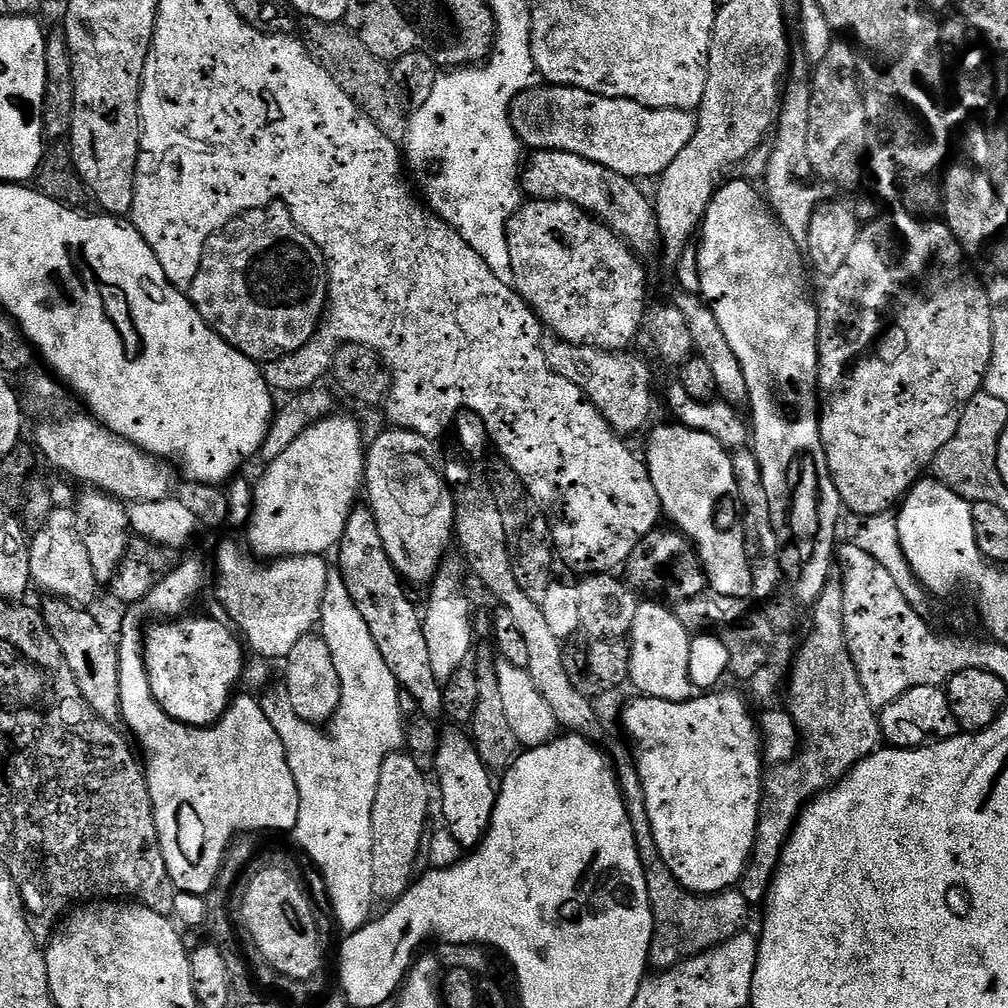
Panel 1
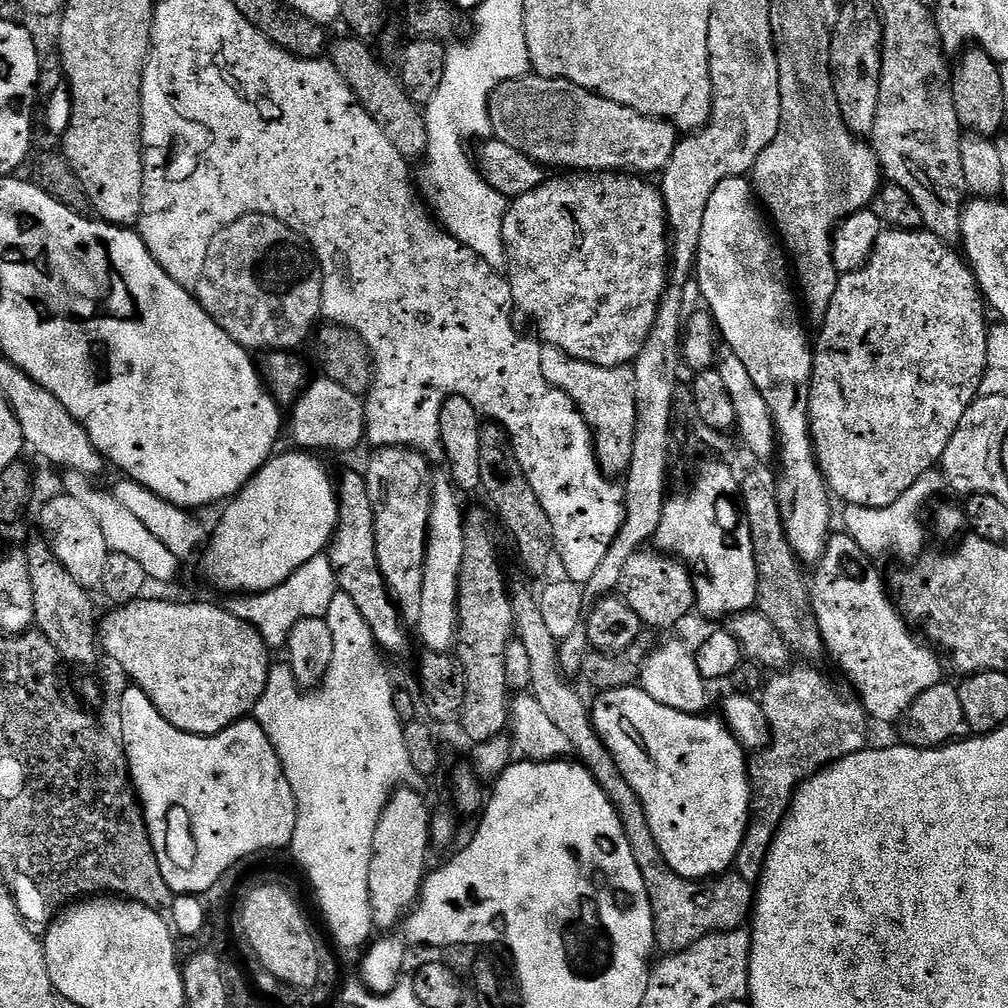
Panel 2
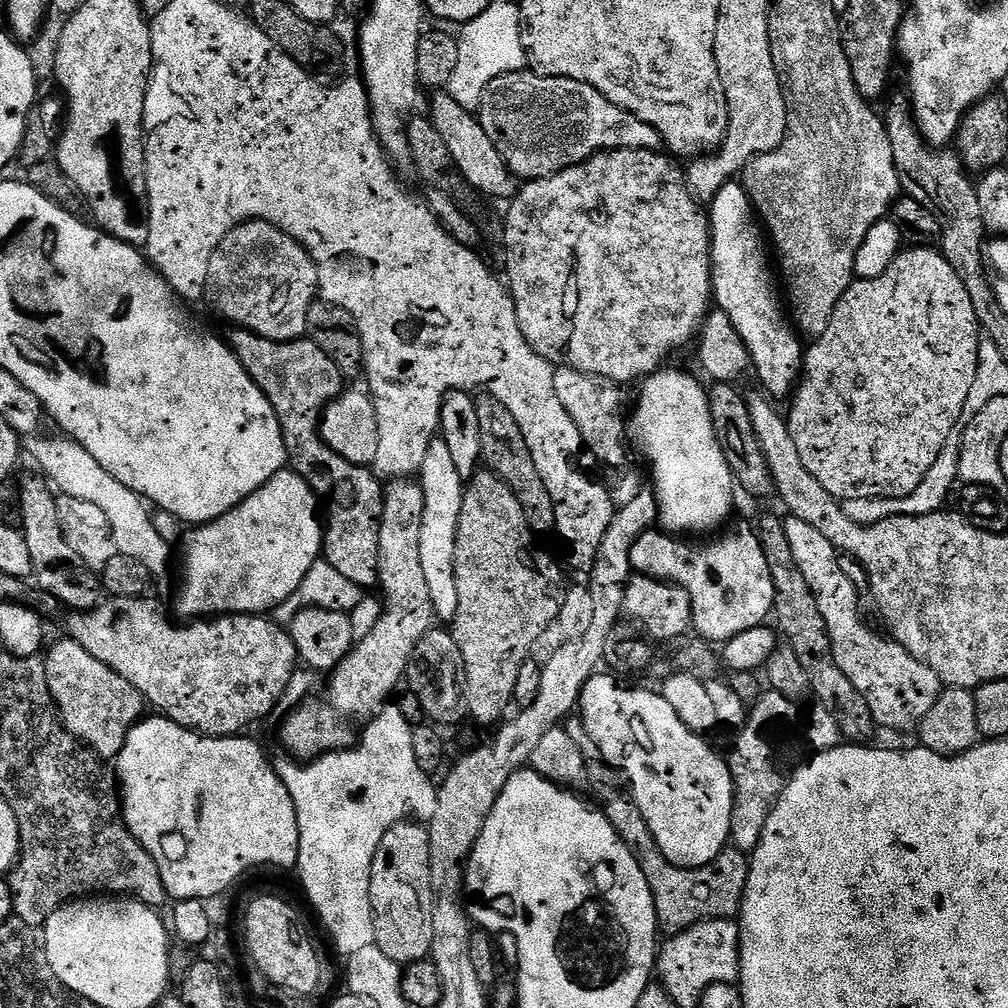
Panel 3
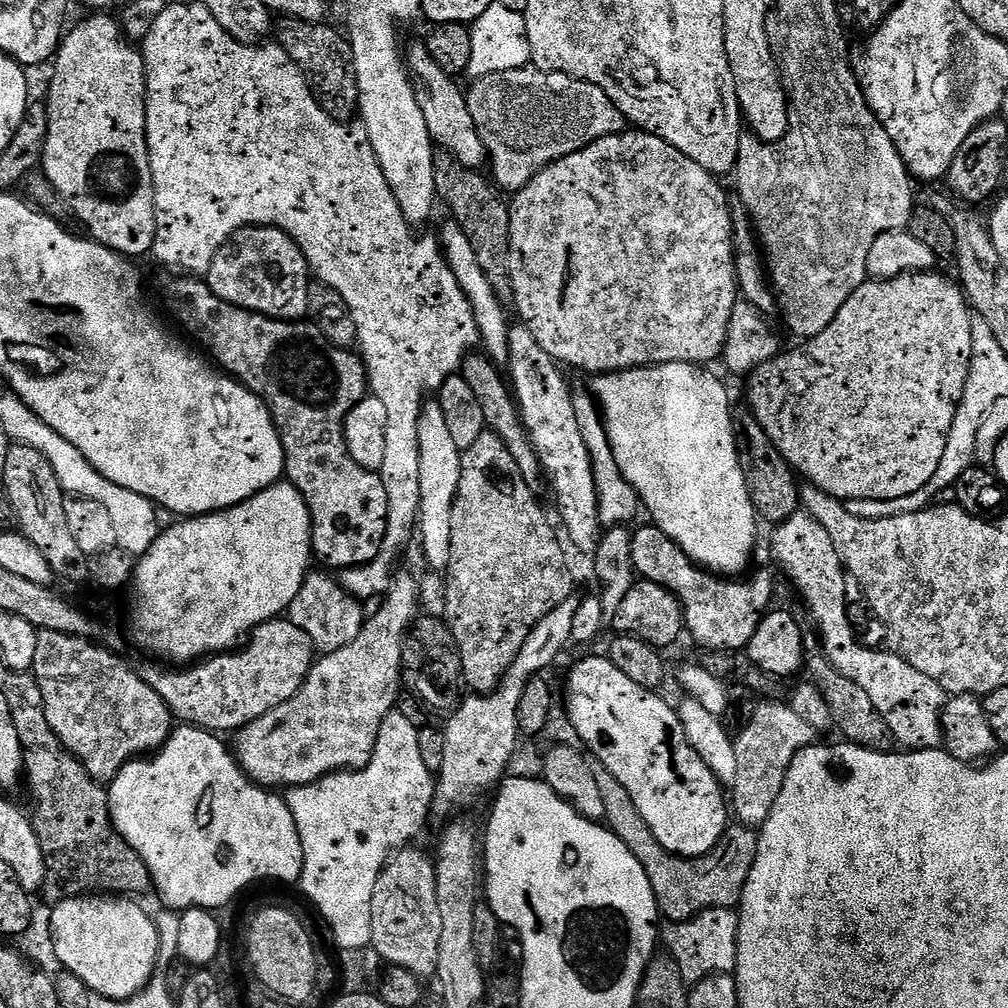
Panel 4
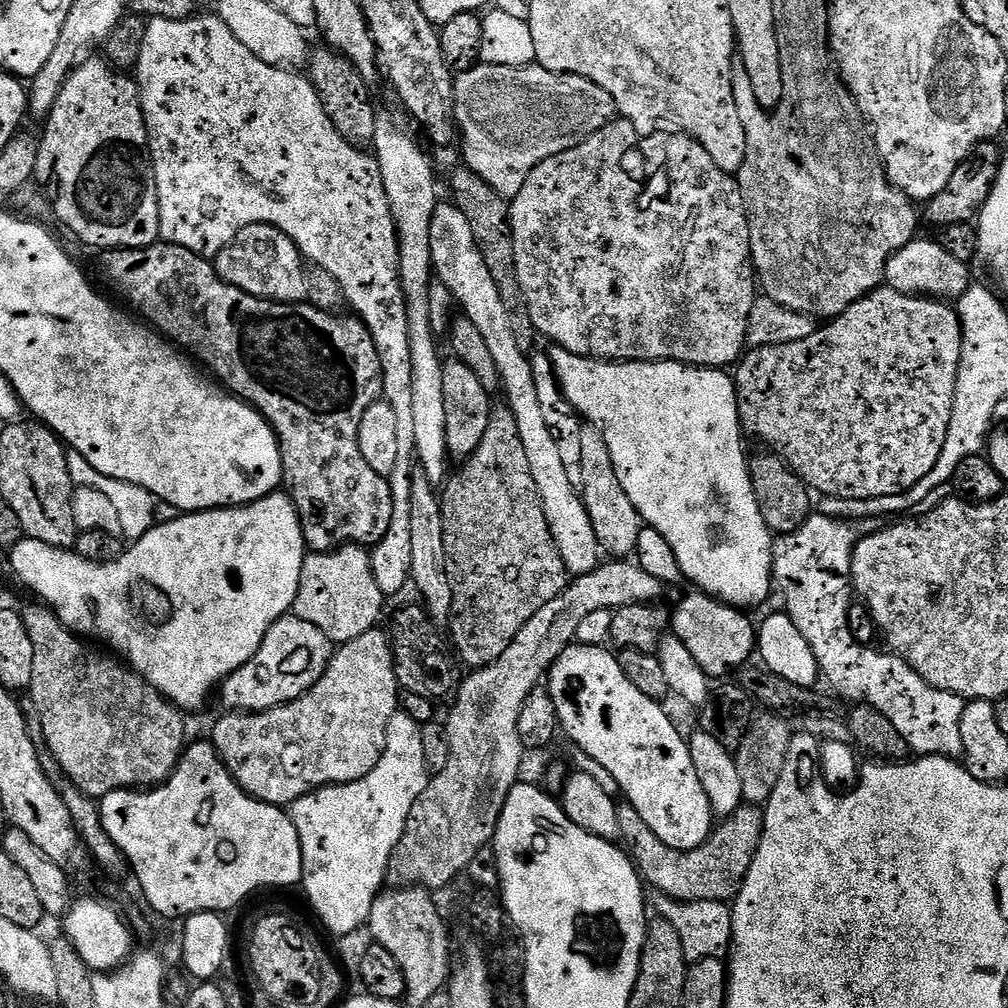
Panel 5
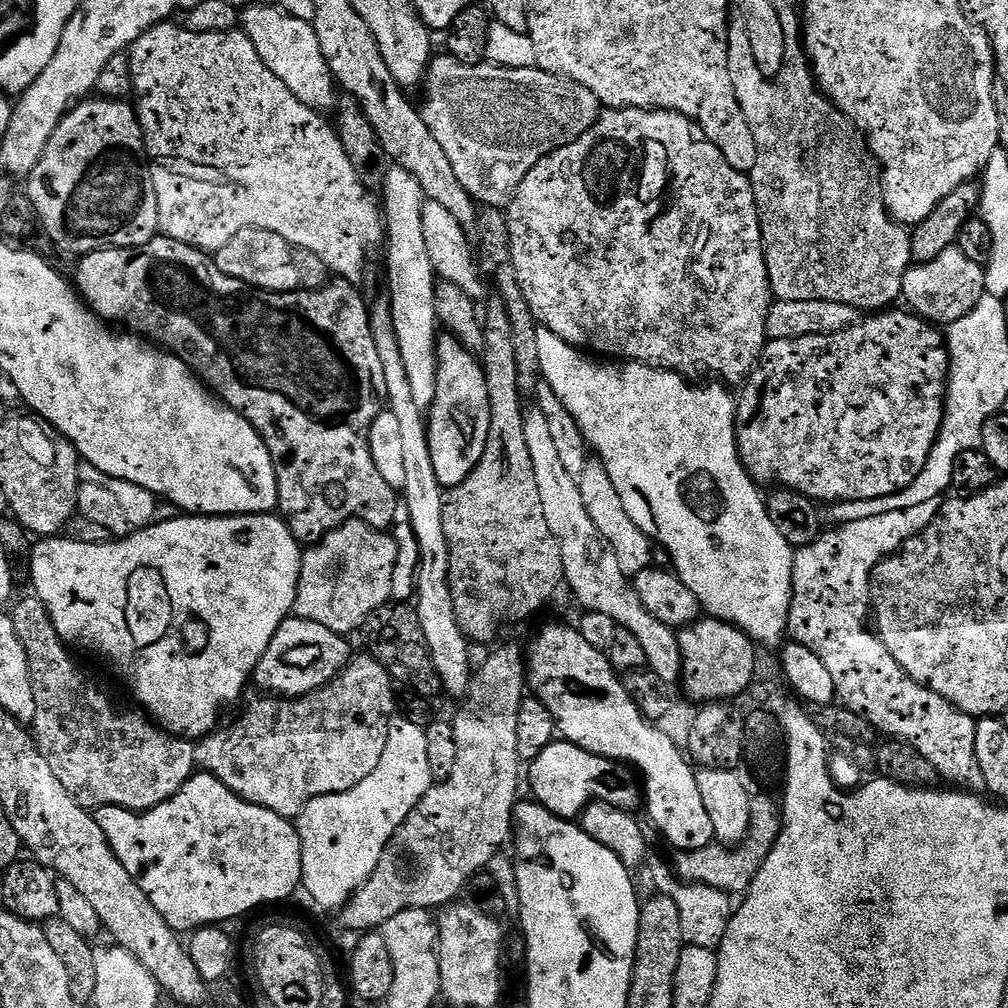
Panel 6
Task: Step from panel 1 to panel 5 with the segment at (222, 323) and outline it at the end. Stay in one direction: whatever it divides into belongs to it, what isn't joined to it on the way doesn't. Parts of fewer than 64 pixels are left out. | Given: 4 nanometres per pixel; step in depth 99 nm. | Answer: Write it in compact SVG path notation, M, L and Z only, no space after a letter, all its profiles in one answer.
M269 224L246 226L214 257L214 263L220 279L260 300L299 304L306 297L304 257L289 236Z

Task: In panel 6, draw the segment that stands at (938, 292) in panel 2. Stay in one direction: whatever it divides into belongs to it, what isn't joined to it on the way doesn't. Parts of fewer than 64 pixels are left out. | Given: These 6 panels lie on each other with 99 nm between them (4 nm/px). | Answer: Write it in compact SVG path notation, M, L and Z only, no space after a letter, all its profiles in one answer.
M884 310L879 314L872 314L869 318L861 319L859 324L853 328L847 328L841 332L835 332L829 336L807 336L806 338L794 338L793 340L769 340L764 345L764 352L760 356L760 361L755 368L748 373L743 381L740 396L738 392L738 403L736 406L736 449L740 452L740 461L744 464L744 469L748 471L749 476L756 481L757 485L772 484L768 486L779 486L789 488L791 492L797 492L803 496L810 497L811 500L817 502L843 502L846 500L877 500L883 496L889 496L895 492L905 492L910 486L910 482L914 482L914 478L918 478L918 474L922 474L922 470L926 466L926 458L930 458L930 450L934 446L934 442L940 433L940 427L944 421L944 402L948 391L948 346L946 336L937 325L927 321L922 316L917 316L911 311L892 312L896 310Z

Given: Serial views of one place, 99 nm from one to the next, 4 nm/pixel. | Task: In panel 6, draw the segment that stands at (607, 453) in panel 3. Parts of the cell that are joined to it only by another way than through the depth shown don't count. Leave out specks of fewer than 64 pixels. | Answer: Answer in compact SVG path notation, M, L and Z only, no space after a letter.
M599 458L585 460L578 473L578 490L582 490L582 503L586 505L590 518L594 518L594 526L598 526L598 530L602 530L602 534L608 539L624 575L634 578L642 570L653 567L653 541L649 540L641 528L634 526L634 518L626 514L626 506L622 506L622 498L618 498L618 490L614 487L614 482L610 482L610 474Z

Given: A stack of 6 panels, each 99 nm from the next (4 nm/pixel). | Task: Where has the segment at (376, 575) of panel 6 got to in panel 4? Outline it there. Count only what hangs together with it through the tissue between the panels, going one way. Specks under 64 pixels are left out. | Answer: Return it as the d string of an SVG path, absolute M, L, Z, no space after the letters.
M315 572L305 576L302 590L298 590L298 598L294 598L286 616L294 626L308 635L317 653L327 654L342 650L342 646L350 646L350 642L358 638L358 634L364 629L366 611L364 612L365 605L351 596L341 586L339 579L332 577L331 580L330 577Z

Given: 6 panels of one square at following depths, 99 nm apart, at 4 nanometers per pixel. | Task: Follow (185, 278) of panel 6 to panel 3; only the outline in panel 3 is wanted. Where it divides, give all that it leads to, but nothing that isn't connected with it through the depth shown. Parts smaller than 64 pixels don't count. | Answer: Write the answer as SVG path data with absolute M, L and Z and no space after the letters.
M244 328L232 330L226 343L242 362L246 374L266 394L280 423L280 433L288 451L291 471L297 472L312 487L317 497L328 503L323 525L323 559L342 578L350 578L360 589L376 588L380 578L378 534L384 505L381 477L371 467L355 464L338 454L320 436L320 417L328 403L346 388L344 373L334 366L330 354L311 340L267 340Z

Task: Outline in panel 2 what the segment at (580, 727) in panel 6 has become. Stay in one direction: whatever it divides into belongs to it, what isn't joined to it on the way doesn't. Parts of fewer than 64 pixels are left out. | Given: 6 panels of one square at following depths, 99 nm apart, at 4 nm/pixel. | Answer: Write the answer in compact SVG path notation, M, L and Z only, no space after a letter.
M639 686L601 691L596 697L598 697L597 700L591 701L590 704L592 725L595 726L596 733L599 734L602 742L610 750L618 770L622 770L622 774L626 778L626 782L630 782L634 794L638 794L640 805L646 814L646 822L650 826L650 834L654 838L664 861L671 866L673 872L687 880L710 880L725 875L735 865L738 846L744 837L748 810L752 806L752 791L748 785L746 749L734 738L734 734L719 715L686 714L678 710L670 710L670 706L662 706L662 702L654 702L654 698L650 698L650 694L646 694L644 689Z

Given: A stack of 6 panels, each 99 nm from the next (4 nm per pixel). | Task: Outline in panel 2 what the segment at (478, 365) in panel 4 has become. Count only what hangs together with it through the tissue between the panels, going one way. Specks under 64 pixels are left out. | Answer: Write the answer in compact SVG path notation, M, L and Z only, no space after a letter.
M495 422L481 423L478 454L482 465L480 488L496 507L496 512L516 547L516 556L520 559L521 566L528 572L546 571L548 563L551 560L553 563L556 550L554 526L550 526L550 518L546 518L546 510L542 510L542 502L538 494L534 494L534 486L526 482L526 474L522 474L522 466L518 466L518 458L512 449L508 432Z

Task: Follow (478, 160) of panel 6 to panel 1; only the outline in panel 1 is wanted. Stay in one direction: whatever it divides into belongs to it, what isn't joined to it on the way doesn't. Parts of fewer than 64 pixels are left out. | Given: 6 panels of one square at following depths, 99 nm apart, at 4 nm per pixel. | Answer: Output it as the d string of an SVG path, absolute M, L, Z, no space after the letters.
M564 84L537 86L529 92L518 94L512 101L510 115L514 130L527 149L562 150L566 154L578 154L578 158L598 162L598 166L606 166L606 170L614 170L614 174L633 178L660 177L666 166L670 166L670 162L674 162L674 158L682 154L686 142L694 138L696 129L696 116L692 112L673 108L647 108L633 100L606 98L602 94L594 94L581 88L568 88Z

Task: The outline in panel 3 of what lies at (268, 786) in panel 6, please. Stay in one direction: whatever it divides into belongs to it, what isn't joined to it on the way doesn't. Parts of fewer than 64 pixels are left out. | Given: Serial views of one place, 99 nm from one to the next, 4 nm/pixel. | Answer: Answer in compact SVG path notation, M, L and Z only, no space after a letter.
M392 478L384 489L384 505L378 534L378 554L380 555L379 587L384 587L382 611L376 625L367 629L364 636L353 643L352 649L342 658L338 667L332 669L327 677L328 689L324 700L305 699L304 703L295 705L280 728L280 744L287 755L301 761L311 762L328 752L339 752L342 748L351 748L354 743L352 723L355 720L367 722L389 703L392 691L401 687L408 671L408 663L414 654L414 646L434 627L434 613L430 602L430 586L426 586L426 573L422 570L422 554L418 551L418 542L422 539L422 510L424 495L419 483L412 478Z

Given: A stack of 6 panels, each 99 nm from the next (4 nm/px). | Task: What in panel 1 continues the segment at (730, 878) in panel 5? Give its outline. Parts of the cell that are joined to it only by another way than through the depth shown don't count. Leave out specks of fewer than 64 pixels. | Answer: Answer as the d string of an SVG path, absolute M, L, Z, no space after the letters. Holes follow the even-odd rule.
M445 459L442 464L448 489L456 503L455 543L458 548L460 544L464 551L463 559L466 564L468 559L473 574L488 587L488 592L494 599L500 600L496 601L499 607L510 610L510 615L514 617L514 623L518 625L518 631L526 642L526 654L530 658L527 667L530 682L534 682L534 690L538 690L538 694L542 694L542 698L546 698L546 702L550 704L550 710L554 710L557 725L565 733L584 736L593 742L599 741L604 728L592 709L593 701L583 697L566 674L563 666L565 645L558 638L554 638L540 605L526 598L522 586L518 586L518 578L514 578L514 566L510 562L510 550L506 546L506 530L502 527L502 513L498 511L498 502L494 502L494 490L490 490L488 477L483 471L475 472L468 465L471 463L467 459L459 459ZM631 759L620 760L617 763L615 761L614 773L634 830L646 878L646 890L650 894L650 910L654 914L654 934L648 955L651 967L656 970L673 968L676 964L689 960L691 956L707 952L710 948L717 948L722 942L745 931L749 927L750 905L746 898L742 898L740 891L729 890L715 892L713 896L697 896L695 892L688 892L681 886L670 874L666 862L662 862L656 844L652 841L652 827L646 814L646 798L635 763Z

